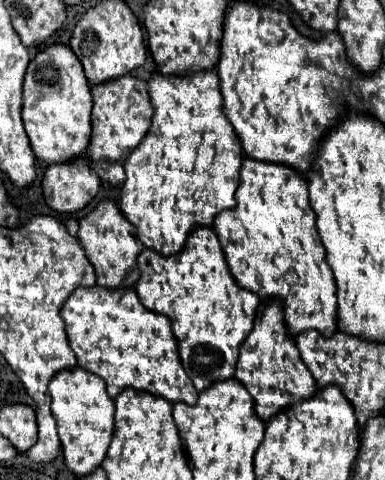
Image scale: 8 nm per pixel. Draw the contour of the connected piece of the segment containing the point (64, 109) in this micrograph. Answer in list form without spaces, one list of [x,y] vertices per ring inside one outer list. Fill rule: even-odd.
[[[51,44],[29,62],[23,82],[23,122],[39,160],[53,164],[83,154],[91,134],[91,108],[91,86],[69,46]]]

